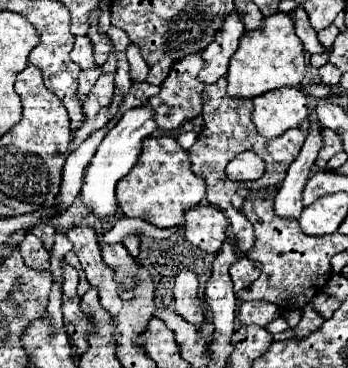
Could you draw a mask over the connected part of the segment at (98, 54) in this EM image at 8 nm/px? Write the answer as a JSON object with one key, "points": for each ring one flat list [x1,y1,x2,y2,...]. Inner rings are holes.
{"points":[[99,37,99,41,93,43,93,49,95,49,95,63,103,65,107,61,107,55,109,55,109,43,107,43,107,39]]}

